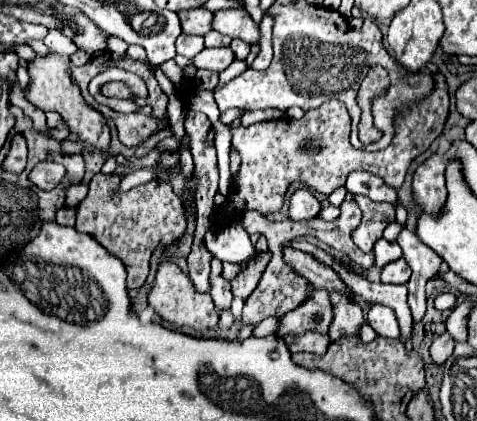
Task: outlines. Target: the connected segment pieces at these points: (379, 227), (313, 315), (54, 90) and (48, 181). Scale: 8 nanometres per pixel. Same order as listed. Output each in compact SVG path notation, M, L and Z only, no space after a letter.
M355 195L354 201L359 204L362 211L360 225L352 231L352 241L356 247L360 247L364 253L372 251L374 243L382 237L382 231L396 221L394 219L394 207L388 203L374 203L364 195Z
M316 291L316 295L312 295L312 299L304 303L304 307L298 307L296 311L290 311L282 317L278 335L284 337L286 333L304 333L298 329L326 333L330 321L332 321L332 305L329 294L326 291Z
M48 53L46 57L36 55L32 61L28 61L28 75L30 75L30 83L28 83L28 89L24 91L24 95L30 103L34 103L40 109L58 111L64 117L70 131L86 145L92 145L98 149L108 149L110 129L104 125L102 113L92 109L84 101L84 97L80 95L78 83L72 79L72 73L70 73L70 59L68 57L62 57L58 53Z
M42 161L38 163L30 173L28 173L28 181L32 185L36 185L38 189L44 189L44 191L50 191L54 189L62 177L66 175L66 169L58 163L52 163L52 161Z

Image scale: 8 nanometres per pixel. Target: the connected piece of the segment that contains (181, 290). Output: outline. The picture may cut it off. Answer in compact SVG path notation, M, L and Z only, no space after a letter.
M160 261L154 285L148 293L148 303L154 307L154 311L168 323L178 325L178 327L192 327L192 329L210 329L216 327L218 323L218 311L214 307L214 301L210 293L200 293L194 289L190 277L174 263L170 261Z

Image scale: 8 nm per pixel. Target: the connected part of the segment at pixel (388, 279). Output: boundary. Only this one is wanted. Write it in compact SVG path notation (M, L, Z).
M404 259L392 261L382 269L382 283L402 283L406 285L410 279L410 267Z

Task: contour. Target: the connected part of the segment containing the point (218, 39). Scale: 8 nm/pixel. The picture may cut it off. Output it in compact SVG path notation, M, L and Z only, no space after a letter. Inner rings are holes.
M208 31L208 33L204 35L204 39L206 39L206 47L228 47L230 41L232 41L232 39L228 39L226 35L220 35L220 33L216 33L216 31Z

